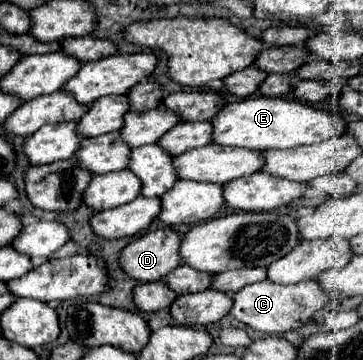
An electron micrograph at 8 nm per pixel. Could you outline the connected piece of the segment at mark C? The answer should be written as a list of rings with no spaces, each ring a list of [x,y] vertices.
[[[264,279],[264,281],[252,283],[252,285],[240,289],[238,293],[232,293],[232,299],[234,299],[234,307],[230,313],[238,321],[242,321],[248,327],[262,331],[262,333],[280,335],[284,331],[300,329],[304,323],[312,321],[312,315],[316,311],[320,311],[326,303],[332,301],[332,295],[328,291],[324,291],[316,279],[302,281],[296,285],[280,285],[280,283]]]

